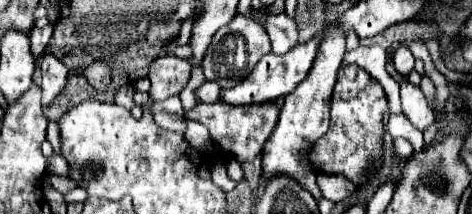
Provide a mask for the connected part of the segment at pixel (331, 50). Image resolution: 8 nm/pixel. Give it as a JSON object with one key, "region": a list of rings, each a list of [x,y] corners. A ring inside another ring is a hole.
{"region":[[[334,30],[332,34],[328,34],[328,38],[324,38],[324,46],[320,46],[320,58],[316,58],[316,66],[312,66],[312,74],[308,74],[308,78],[300,82],[300,86],[296,86],[292,94],[284,96],[284,106],[276,130],[272,132],[272,138],[264,144],[262,150],[262,174],[260,174],[262,186],[272,178],[276,178],[276,174],[284,174],[296,180],[314,198],[320,198],[320,190],[316,186],[316,174],[302,164],[302,156],[308,156],[312,144],[318,138],[322,138],[328,130],[330,96],[336,84],[336,74],[340,70],[344,52],[346,52],[344,34],[340,34],[340,30]]]}

